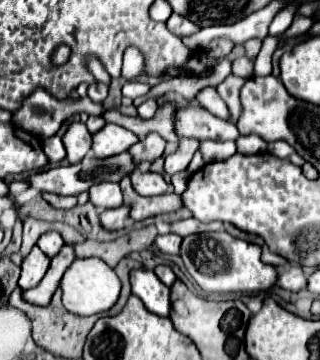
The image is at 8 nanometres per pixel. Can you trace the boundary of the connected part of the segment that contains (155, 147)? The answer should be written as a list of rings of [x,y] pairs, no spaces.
[[[150,133],[146,139],[130,147],[128,153],[132,155],[132,161],[140,165],[140,163],[152,163],[160,155],[164,155],[164,149],[166,149],[166,141],[158,133]]]

